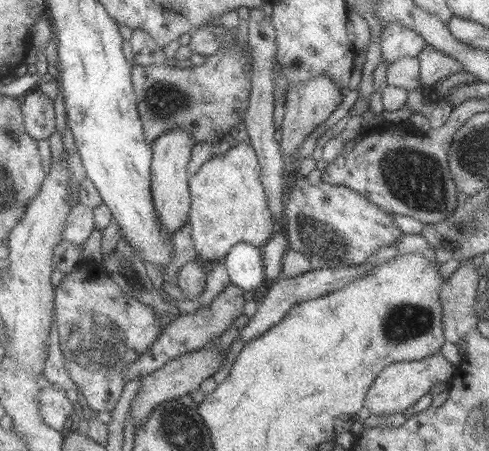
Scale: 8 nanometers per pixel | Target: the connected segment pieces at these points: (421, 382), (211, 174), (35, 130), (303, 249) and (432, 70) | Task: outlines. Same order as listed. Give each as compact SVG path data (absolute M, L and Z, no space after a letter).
M443 352L434 353L422 360L389 364L372 383L368 389L365 406L371 414L394 414L404 412L414 406L419 398L430 392L434 384L449 384L458 365L450 363Z
M238 144L225 153L217 153L204 163L198 172L189 177L191 192L191 209L189 221L192 227L192 238L200 260L222 262L228 251L239 242L249 242L261 247L271 239L274 232L275 218L267 203L267 194L262 184L261 166L256 151L251 144Z
M35 88L21 97L24 128L36 141L48 139L56 129L54 102Z
M300 176L291 183L284 205L289 224L289 248L306 256L313 269L340 269L364 265L379 248L396 244L403 235L389 212L383 211L377 204L347 186L334 186L324 181L311 185L306 177Z
M426 48L417 57L422 86L433 87L438 81L462 71L458 61L432 48Z

